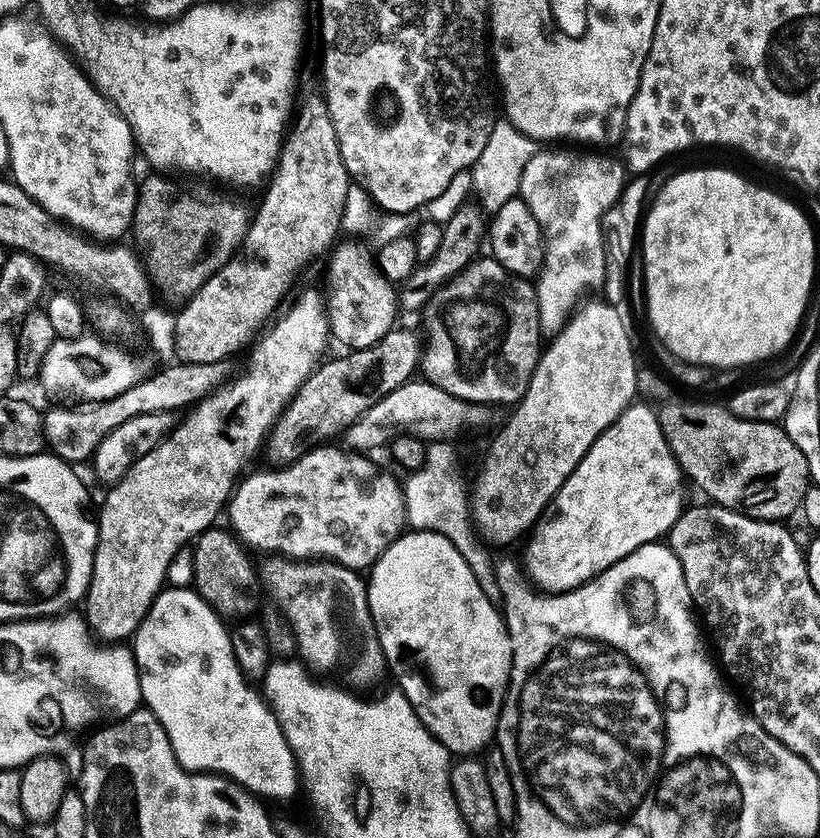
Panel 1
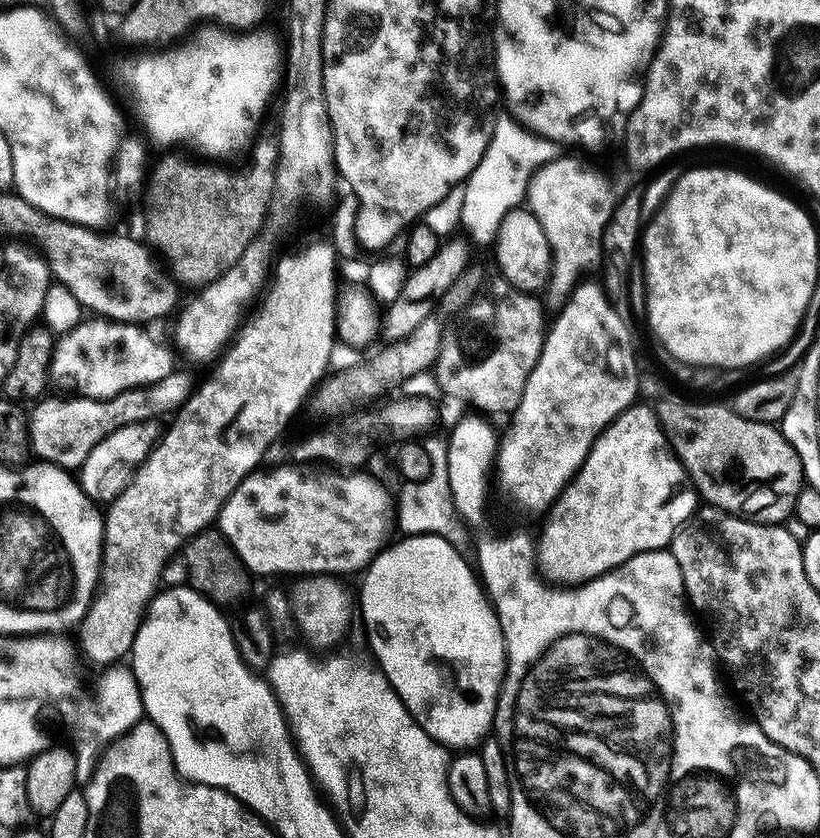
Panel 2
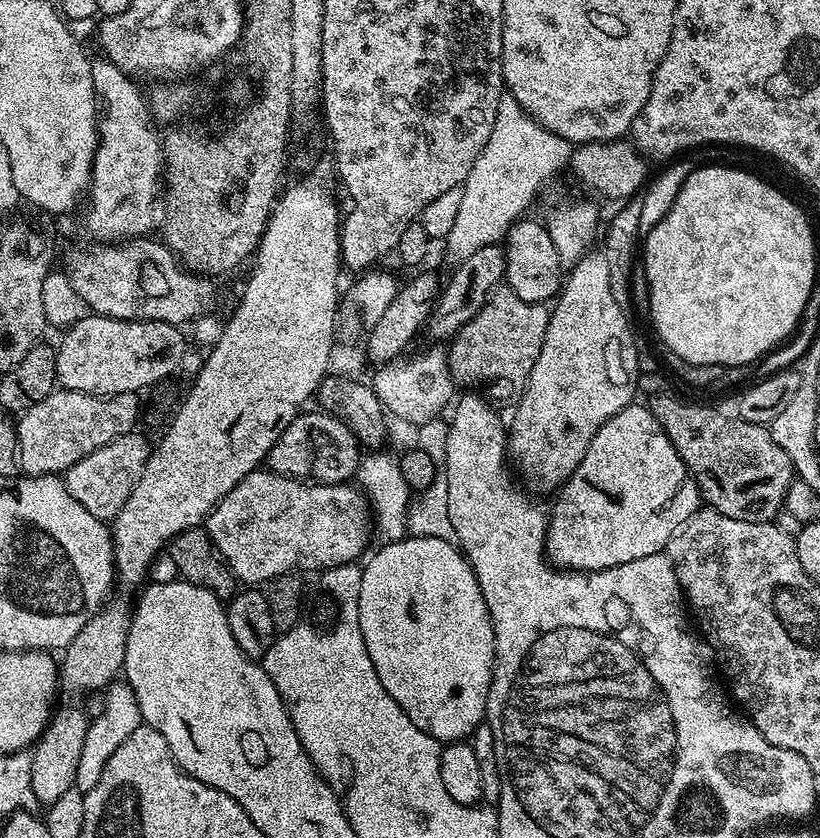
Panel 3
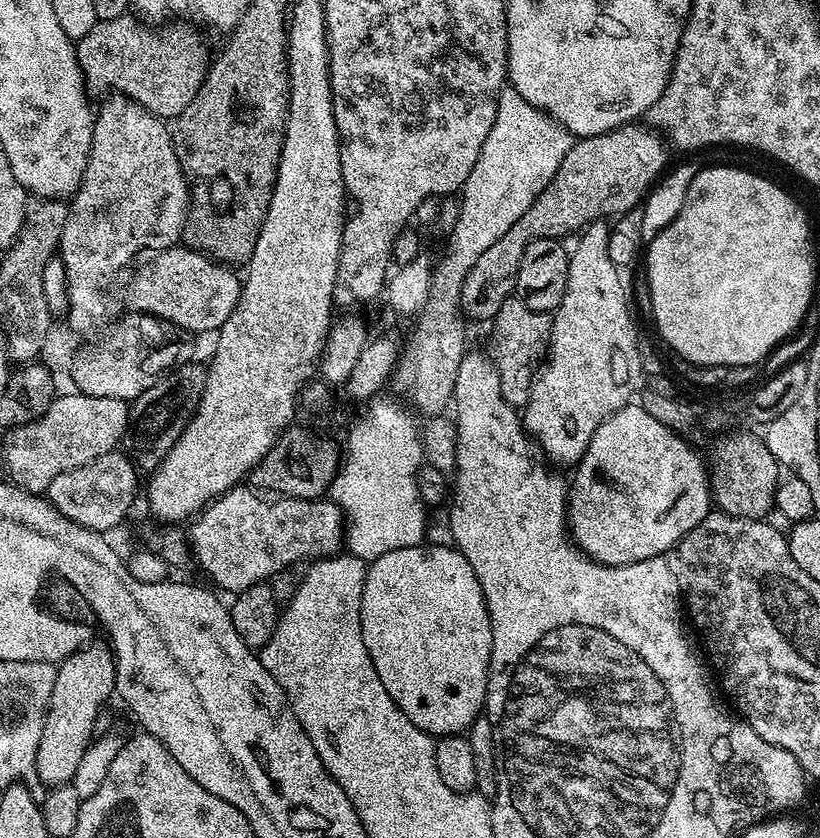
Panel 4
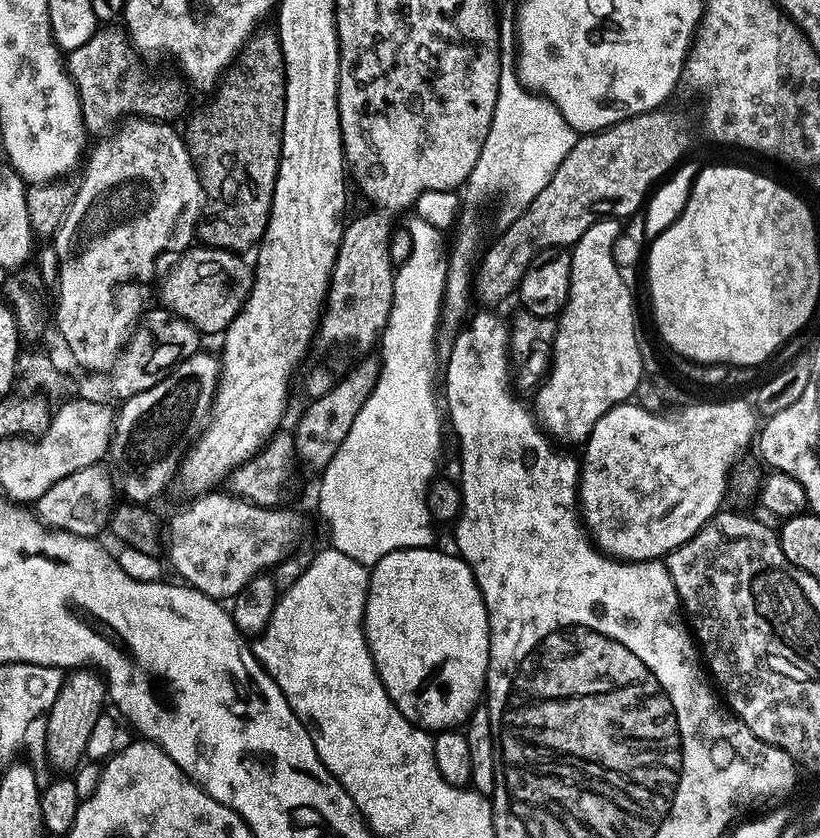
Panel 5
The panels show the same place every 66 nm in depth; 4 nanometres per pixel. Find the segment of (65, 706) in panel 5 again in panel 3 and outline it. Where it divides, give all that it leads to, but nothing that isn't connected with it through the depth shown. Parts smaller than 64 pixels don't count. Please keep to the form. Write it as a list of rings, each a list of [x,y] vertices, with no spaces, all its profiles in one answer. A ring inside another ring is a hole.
[[[109,599],[85,624],[80,625],[78,634],[68,643],[63,653],[64,664],[59,665],[58,680],[68,688],[81,688],[84,692],[107,689],[115,676],[121,675],[126,658],[128,627],[132,624],[130,604],[124,600]],[[60,708],[51,713],[46,727],[41,731],[39,743],[30,752],[30,786],[36,804],[54,804],[58,798],[62,798],[62,794],[66,794],[66,790],[76,787],[76,771],[82,758],[82,746],[86,742],[89,723],[89,717],[84,717],[80,708]]]

